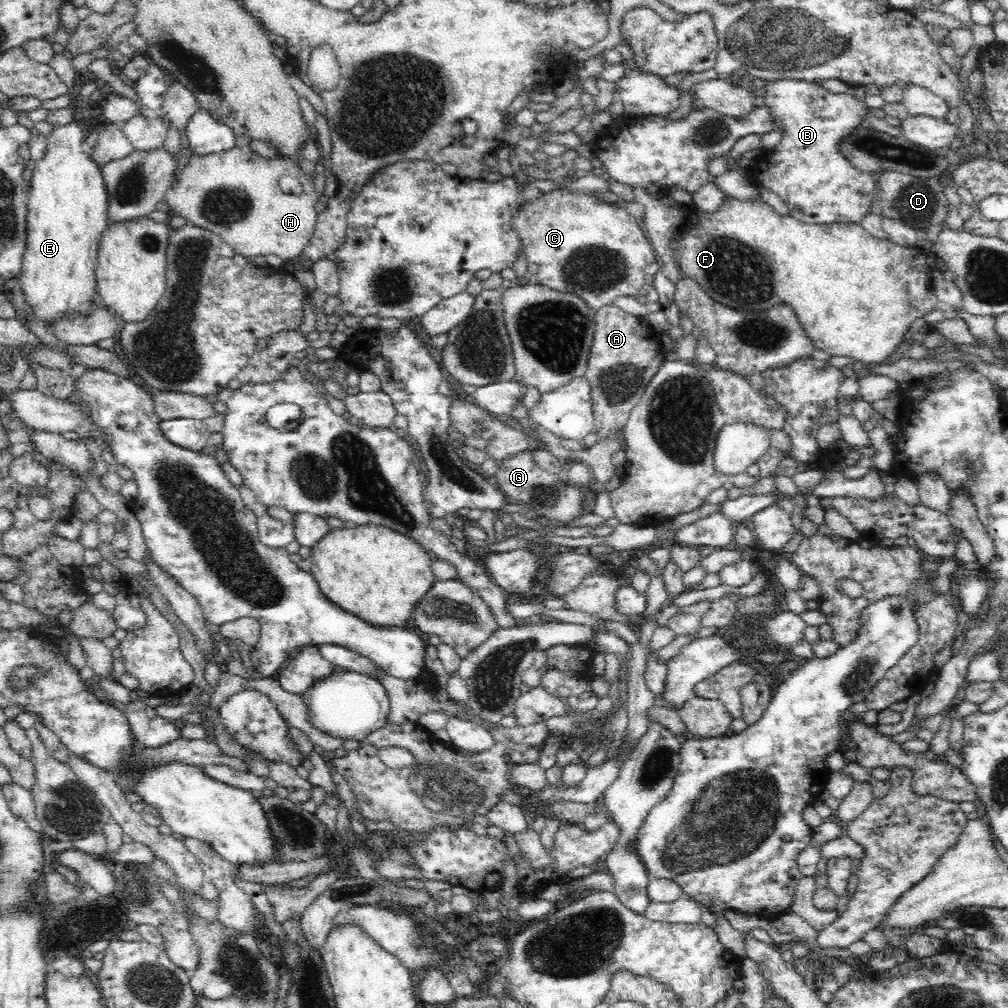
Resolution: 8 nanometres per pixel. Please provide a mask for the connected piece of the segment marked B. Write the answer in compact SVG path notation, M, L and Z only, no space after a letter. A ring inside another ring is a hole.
M780 79L768 81L764 86L766 97L764 106L772 113L774 129L781 131L780 142L772 152L763 151L753 160L753 167L748 171L750 181L754 186L764 186L776 192L789 208L789 214L805 224L832 225L858 224L862 218L870 214L872 200L876 198L877 177L874 173L862 172L856 168L841 152L839 144L843 138L849 137L860 124L869 108L862 98L848 93L833 93L818 85L816 82L792 81Z

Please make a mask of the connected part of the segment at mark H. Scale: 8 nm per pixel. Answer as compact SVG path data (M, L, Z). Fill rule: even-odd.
M236 145L217 153L192 155L172 186L166 190L163 200L169 210L182 216L187 224L218 234L236 254L244 257L276 255L286 263L298 258L310 243L319 215L314 209L319 196L312 179L294 161L282 156L262 157L248 145ZM282 176L299 180L302 192L298 195L283 192L278 183Z

